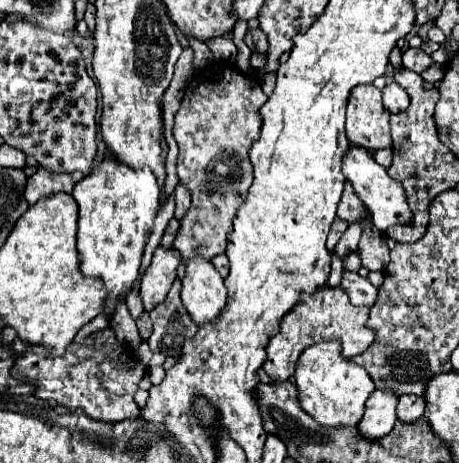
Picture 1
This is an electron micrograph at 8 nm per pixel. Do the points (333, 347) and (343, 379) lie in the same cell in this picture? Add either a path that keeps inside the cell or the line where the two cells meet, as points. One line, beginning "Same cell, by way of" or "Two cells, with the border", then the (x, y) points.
Same cell, by way of (337, 364)

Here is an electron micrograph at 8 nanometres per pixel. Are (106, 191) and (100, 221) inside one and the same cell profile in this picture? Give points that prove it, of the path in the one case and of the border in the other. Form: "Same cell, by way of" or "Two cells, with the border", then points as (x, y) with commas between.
Same cell, by way of (100, 209)

